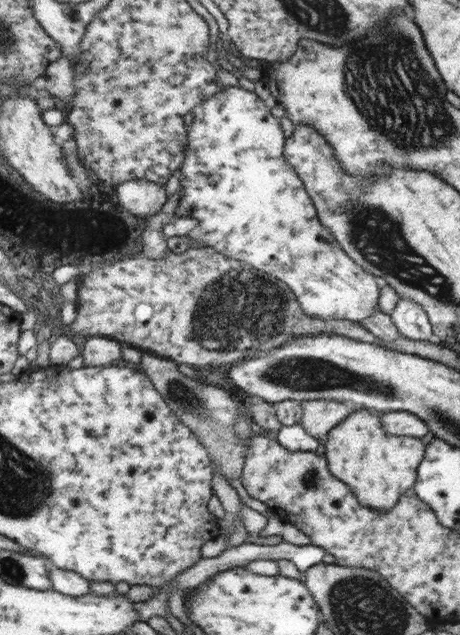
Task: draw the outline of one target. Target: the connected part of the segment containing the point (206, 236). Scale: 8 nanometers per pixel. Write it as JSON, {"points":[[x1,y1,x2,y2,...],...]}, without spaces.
{"points":[[228,87,222,91,211,95,211,98,204,100,196,111,192,111,194,119,190,123,191,133,188,135,188,159,184,160,184,167,180,170,180,183,182,186,182,196,179,199,175,215,177,217,193,217,197,219,196,227,193,227,187,236,193,241,200,244,200,247,213,247,222,255,228,256,230,259,247,263,252,268,264,273,272,274,279,280,291,287,295,292,297,299,304,312,309,316,315,316,320,319,349,319,353,322,360,323,364,318,369,318,369,315,378,308,379,291,381,282,374,274,366,272,354,259,348,257,340,244,335,240,335,237,330,234,330,230,321,224,311,197,307,195,303,181,299,178,297,171,288,159,284,158,284,133,282,127,278,123,278,119,272,117,272,113,268,111,268,107,264,105,264,101,258,97,256,93,248,91,241,87]]}

